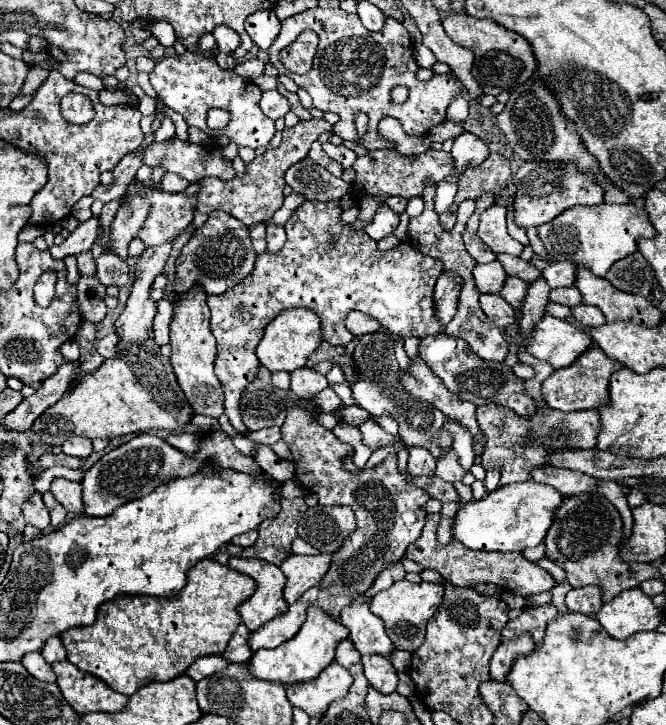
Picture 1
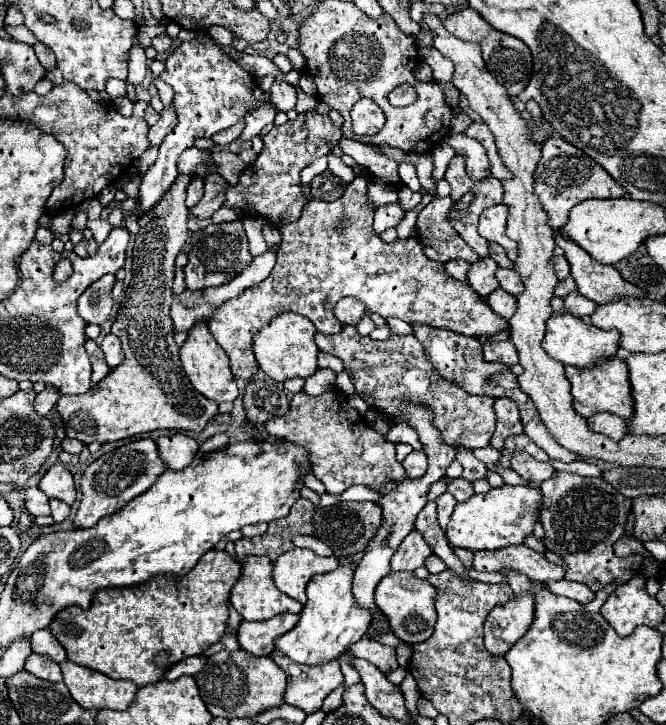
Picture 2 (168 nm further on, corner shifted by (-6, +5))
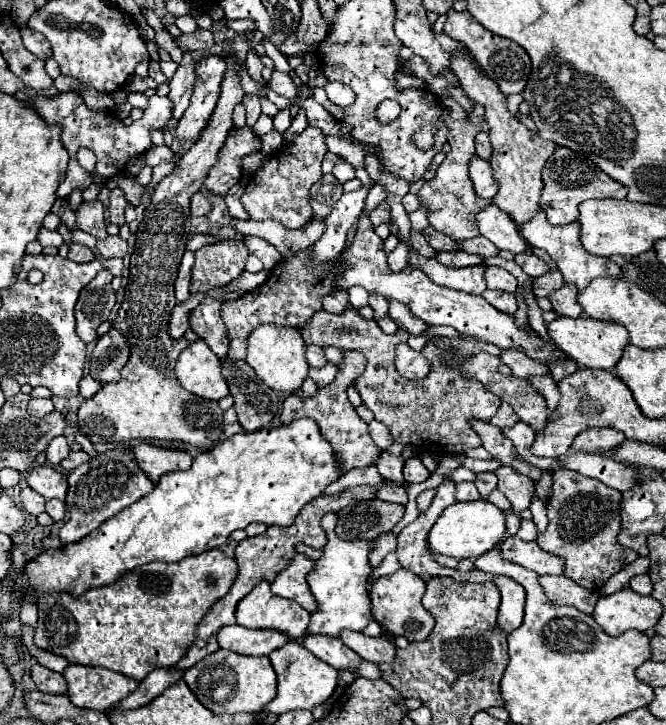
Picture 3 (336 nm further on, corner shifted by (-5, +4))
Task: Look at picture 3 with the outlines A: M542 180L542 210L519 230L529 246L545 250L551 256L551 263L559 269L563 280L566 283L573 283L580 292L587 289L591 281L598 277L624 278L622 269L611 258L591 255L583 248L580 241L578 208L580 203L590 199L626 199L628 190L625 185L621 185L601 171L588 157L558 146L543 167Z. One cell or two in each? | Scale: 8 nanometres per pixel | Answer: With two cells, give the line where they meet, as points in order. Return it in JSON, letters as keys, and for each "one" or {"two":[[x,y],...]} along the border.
{"A":{"two":[[542,210],[546,219],[553,225],[563,225],[575,220],[577,221]]}}

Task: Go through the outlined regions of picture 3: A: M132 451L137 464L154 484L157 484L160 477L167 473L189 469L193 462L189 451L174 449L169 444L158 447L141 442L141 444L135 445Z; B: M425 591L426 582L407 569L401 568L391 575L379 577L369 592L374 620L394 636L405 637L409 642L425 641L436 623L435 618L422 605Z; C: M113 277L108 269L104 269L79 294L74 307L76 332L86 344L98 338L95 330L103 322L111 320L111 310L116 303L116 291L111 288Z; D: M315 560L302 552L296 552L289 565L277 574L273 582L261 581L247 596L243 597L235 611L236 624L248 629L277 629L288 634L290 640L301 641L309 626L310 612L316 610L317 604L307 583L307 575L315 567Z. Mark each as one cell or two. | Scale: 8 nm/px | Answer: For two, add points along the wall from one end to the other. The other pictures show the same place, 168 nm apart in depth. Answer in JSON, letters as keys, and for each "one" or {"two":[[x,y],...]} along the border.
{"A":"one","B":"one","C":"one","D":{"two":[[270,582],[270,589],[275,594],[296,601],[309,612]]}}

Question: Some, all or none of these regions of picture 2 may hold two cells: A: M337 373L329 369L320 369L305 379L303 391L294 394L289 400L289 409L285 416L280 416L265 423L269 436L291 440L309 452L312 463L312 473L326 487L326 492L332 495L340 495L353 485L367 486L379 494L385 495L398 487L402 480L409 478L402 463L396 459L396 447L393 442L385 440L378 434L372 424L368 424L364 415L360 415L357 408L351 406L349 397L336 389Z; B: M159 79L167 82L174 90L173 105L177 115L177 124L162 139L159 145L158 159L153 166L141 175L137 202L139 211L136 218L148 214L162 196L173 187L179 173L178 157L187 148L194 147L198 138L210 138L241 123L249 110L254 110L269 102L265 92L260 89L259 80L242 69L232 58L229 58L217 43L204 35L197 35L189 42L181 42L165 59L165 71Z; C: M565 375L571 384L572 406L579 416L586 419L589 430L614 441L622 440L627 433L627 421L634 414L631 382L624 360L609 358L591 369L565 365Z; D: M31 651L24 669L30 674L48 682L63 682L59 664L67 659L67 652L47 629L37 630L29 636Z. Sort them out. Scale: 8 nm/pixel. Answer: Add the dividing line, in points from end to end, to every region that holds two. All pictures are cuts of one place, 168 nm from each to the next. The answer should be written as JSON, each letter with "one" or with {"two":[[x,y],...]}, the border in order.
{"A":{"two":[[335,388],[330,388],[320,395],[310,395],[303,391]]},"B":"one","C":{"two":[[586,419],[596,412],[608,411],[626,421]]},"D":{"two":[[33,653],[43,654],[58,664]]}}

